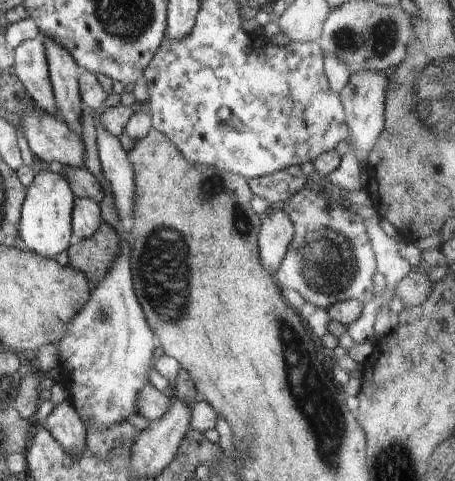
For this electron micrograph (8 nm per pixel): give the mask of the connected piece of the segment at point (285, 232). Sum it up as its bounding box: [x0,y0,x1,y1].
[259,207,294,274]

